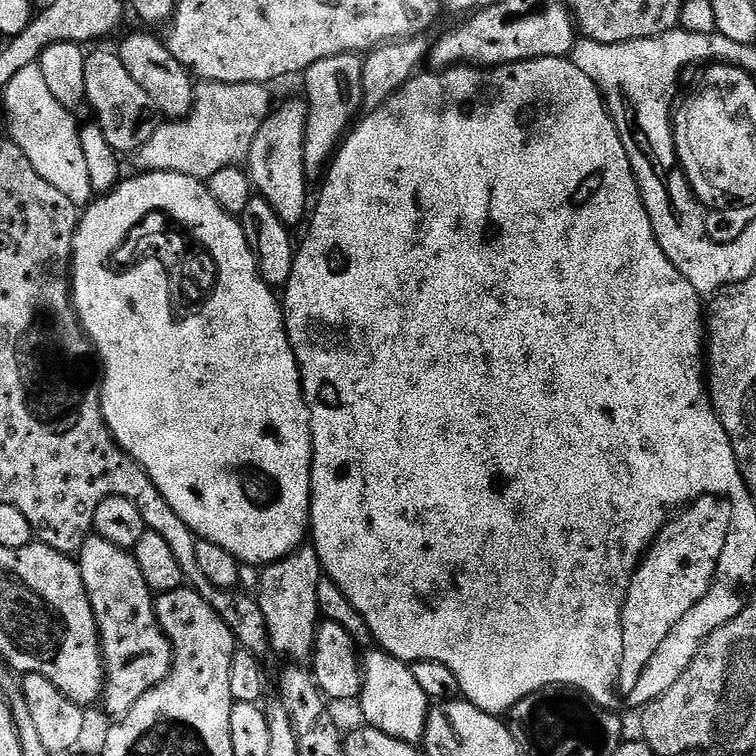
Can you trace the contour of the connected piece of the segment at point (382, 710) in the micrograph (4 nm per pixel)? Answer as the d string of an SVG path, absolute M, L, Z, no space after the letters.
M375 650L362 660L364 689L360 691L358 707L364 715L363 723L370 728L390 734L407 744L419 745L424 739L430 701L422 686L414 679L411 667L383 650Z

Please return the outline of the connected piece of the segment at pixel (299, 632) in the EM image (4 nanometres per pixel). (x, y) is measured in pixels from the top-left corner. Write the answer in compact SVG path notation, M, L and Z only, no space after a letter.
M311 546L297 548L286 558L267 565L260 572L258 599L266 618L268 642L271 651L285 656L288 662L311 661L312 652L316 649L316 636L322 623L318 606L318 582L321 579L320 559Z

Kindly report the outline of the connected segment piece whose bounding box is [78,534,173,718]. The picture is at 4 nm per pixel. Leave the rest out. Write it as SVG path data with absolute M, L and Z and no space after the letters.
M93 534L80 548L78 563L104 651L106 683L102 705L112 718L119 718L130 714L134 702L172 672L172 644L156 617L154 593L146 578L142 578L142 570L138 570L138 562L129 549L114 546Z

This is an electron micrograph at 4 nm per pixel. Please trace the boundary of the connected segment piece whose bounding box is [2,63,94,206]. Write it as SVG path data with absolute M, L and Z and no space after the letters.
M39 63L26 66L26 70L18 70L14 78L2 89L4 108L8 111L8 128L12 131L11 139L30 158L30 166L50 186L56 187L70 202L78 206L87 206L92 203L94 193L88 175L85 155L82 152L82 143L79 141L78 121L73 113L68 112L50 94L46 87L46 78L42 74Z

